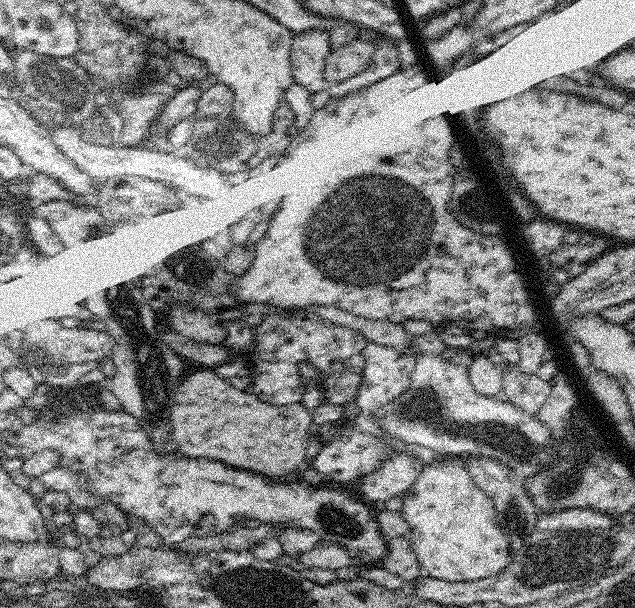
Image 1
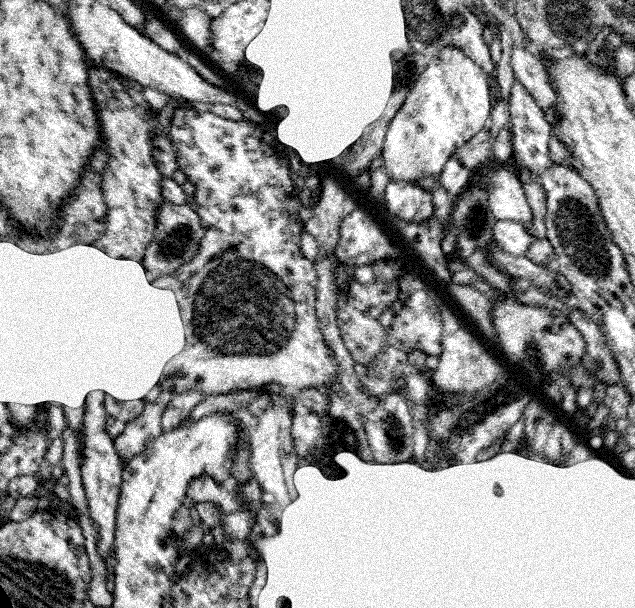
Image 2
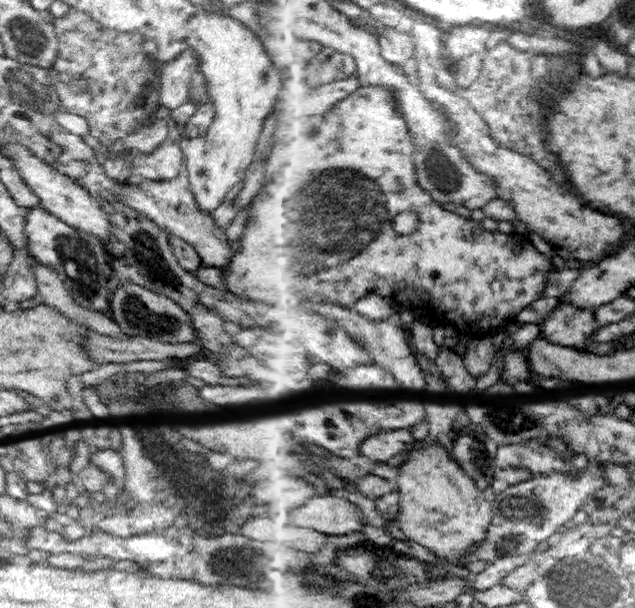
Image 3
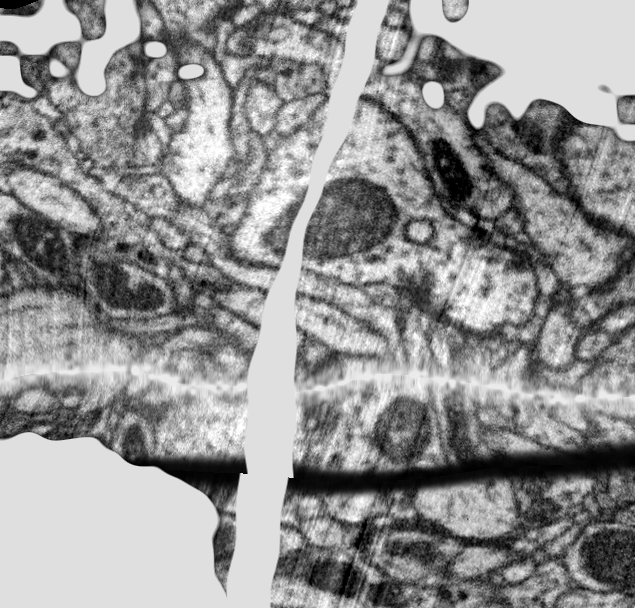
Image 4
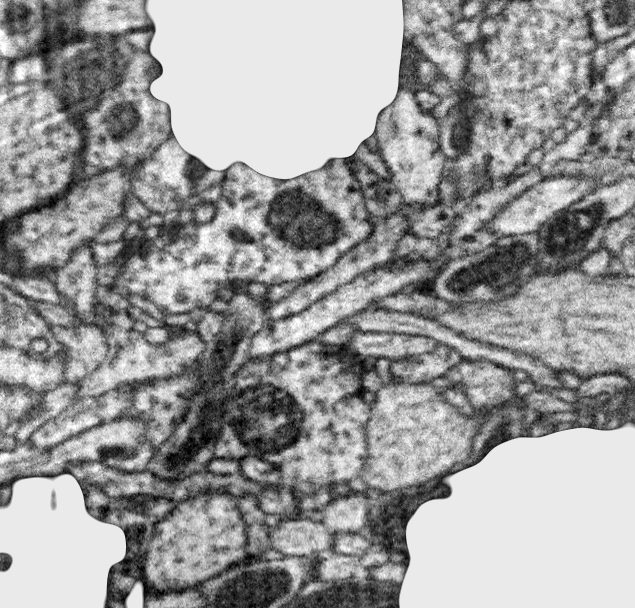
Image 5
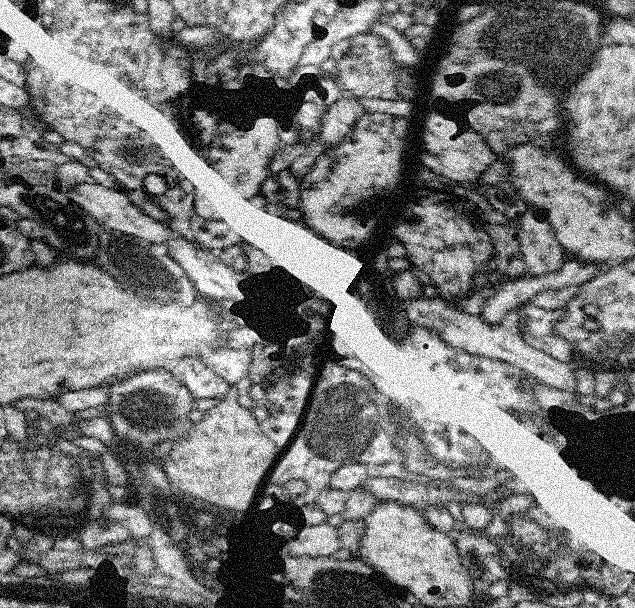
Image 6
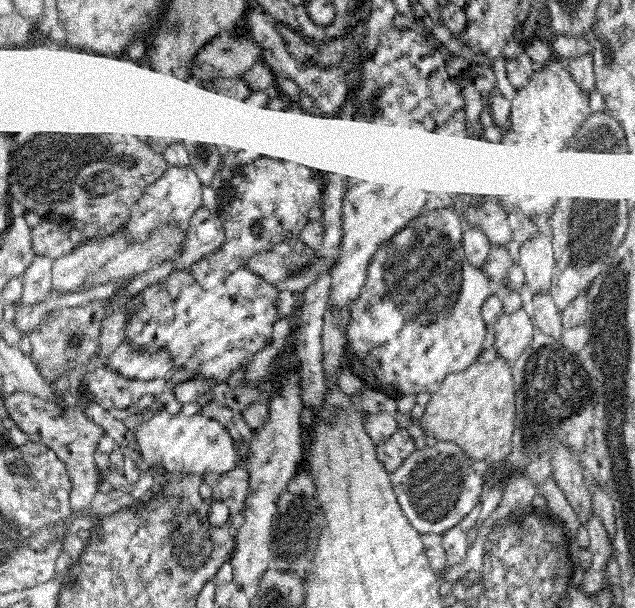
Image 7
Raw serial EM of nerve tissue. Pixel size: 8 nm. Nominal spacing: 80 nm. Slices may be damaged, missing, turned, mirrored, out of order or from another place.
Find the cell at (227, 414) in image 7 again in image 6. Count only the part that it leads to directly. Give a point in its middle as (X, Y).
(213, 234)

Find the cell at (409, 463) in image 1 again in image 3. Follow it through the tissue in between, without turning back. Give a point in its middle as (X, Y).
(378, 449)

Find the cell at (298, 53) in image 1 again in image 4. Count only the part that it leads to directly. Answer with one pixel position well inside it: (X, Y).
(262, 104)

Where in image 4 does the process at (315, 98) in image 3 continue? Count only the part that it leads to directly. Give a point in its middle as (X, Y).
(294, 114)

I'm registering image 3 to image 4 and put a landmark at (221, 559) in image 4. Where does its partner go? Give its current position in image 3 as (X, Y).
(247, 580)

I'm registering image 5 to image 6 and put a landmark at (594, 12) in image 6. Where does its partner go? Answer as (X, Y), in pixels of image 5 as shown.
(53, 54)

